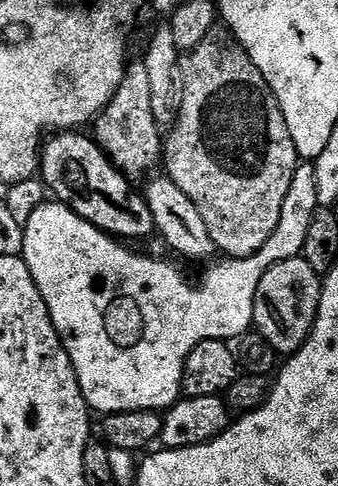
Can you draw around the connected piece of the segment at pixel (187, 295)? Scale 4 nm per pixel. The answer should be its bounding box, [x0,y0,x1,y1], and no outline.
[20,164,320,416]

